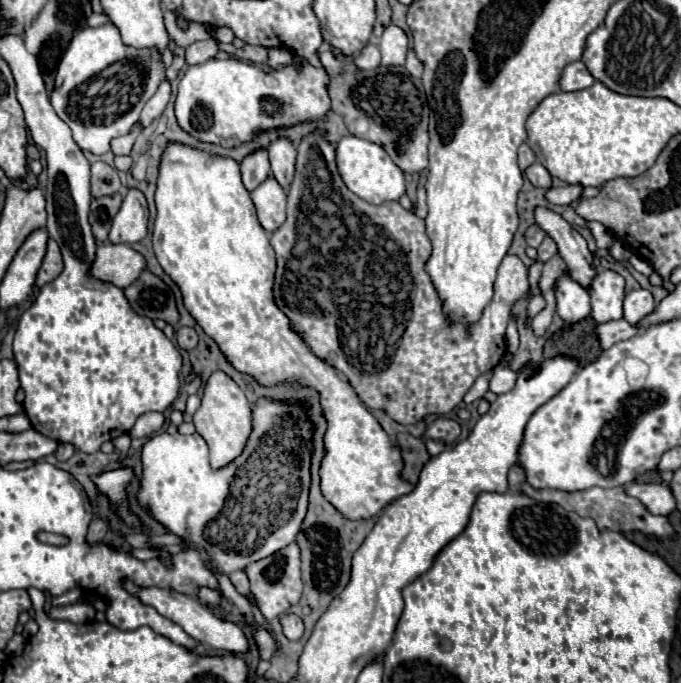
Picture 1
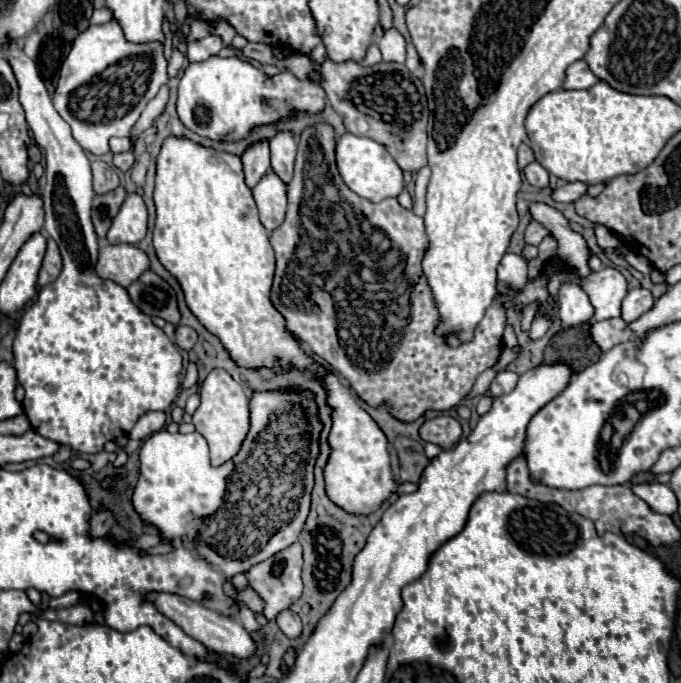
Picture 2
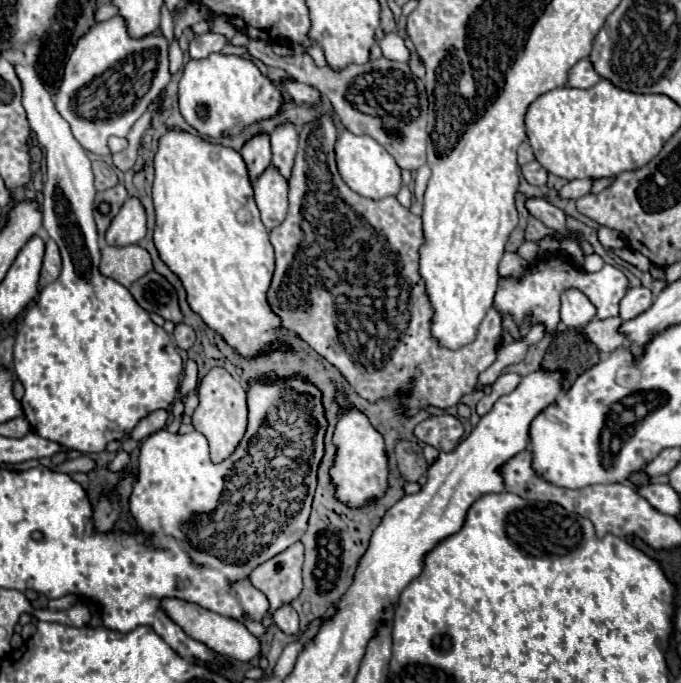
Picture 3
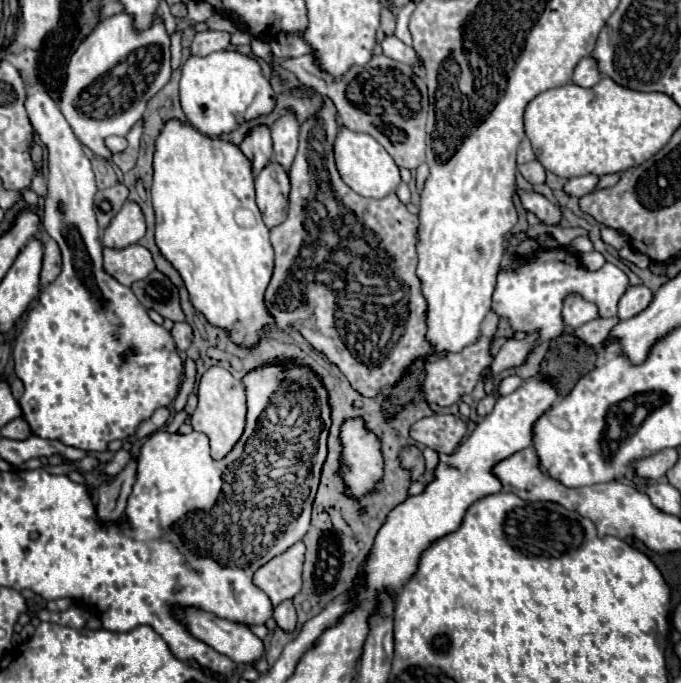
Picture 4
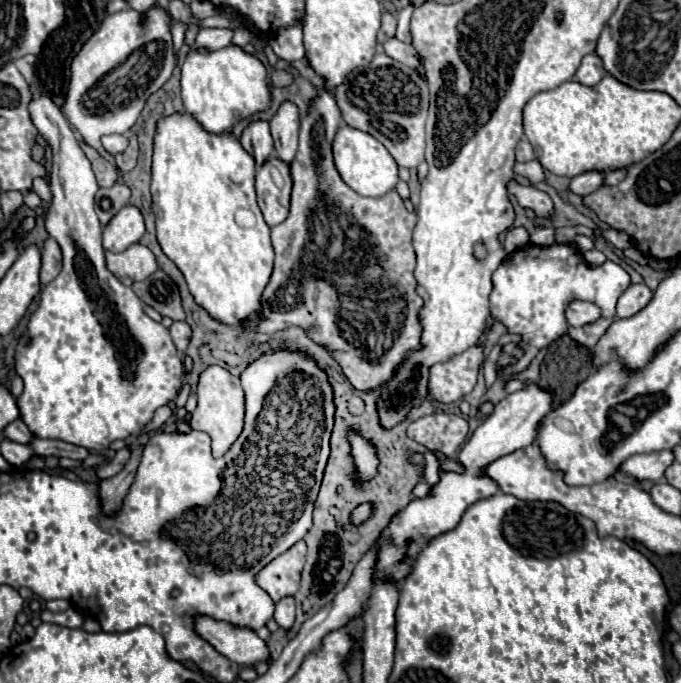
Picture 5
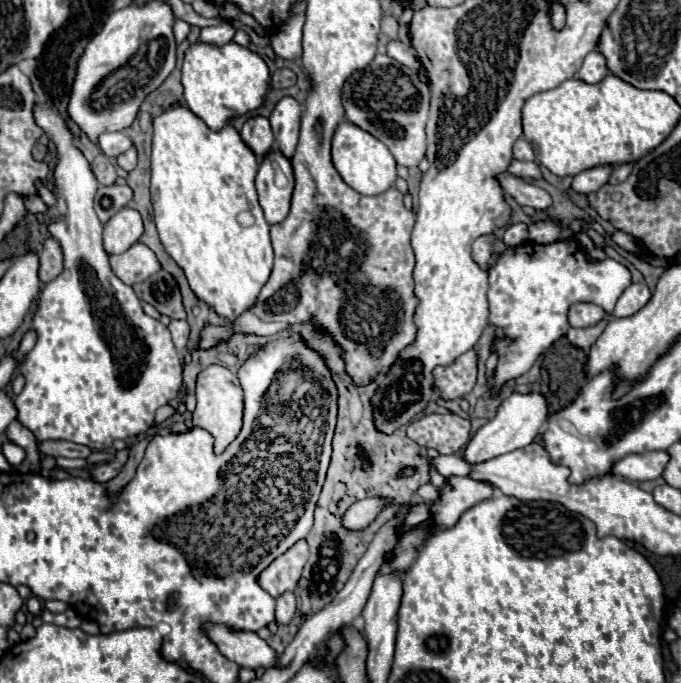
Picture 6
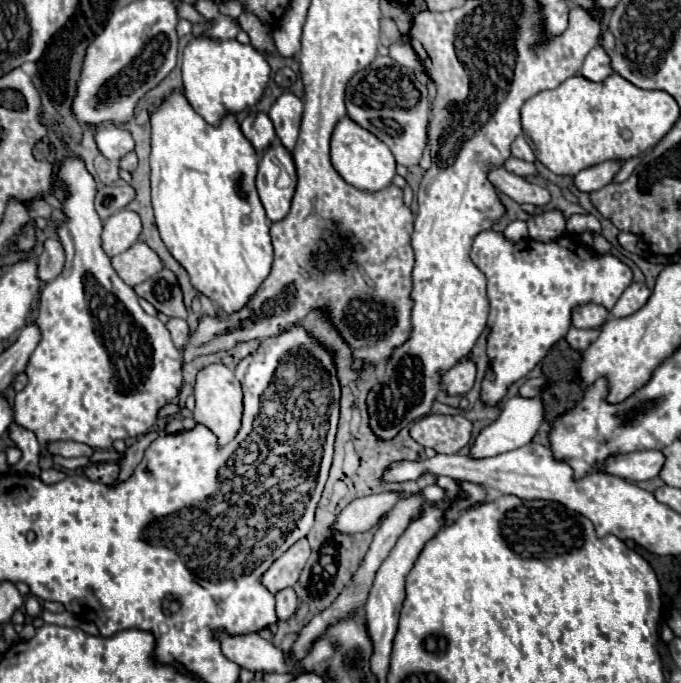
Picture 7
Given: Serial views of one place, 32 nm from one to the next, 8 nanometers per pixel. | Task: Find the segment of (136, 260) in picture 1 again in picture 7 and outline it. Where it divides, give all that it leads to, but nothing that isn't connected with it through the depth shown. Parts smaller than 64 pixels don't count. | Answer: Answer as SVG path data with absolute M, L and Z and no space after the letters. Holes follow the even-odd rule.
M136 242L126 252L112 258L112 268L128 286L136 286L160 272L162 262L150 246L146 246L144 242Z

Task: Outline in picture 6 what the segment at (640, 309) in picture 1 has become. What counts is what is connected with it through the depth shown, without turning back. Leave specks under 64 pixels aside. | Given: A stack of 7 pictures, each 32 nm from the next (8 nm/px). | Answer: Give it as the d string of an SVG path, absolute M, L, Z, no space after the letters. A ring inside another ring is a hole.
M630 284L624 294L620 296L620 300L616 302L616 308L614 308L614 316L616 318L626 318L626 316L632 316L636 314L640 308L644 308L650 300L652 292L648 290L646 284Z

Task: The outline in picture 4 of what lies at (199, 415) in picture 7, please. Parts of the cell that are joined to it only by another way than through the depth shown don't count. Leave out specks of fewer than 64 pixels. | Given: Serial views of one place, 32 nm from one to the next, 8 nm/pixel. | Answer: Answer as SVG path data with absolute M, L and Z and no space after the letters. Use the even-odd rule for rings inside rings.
M214 366L210 368L198 384L198 406L190 416L190 424L194 430L204 432L210 440L210 450L214 460L222 460L232 452L236 442L240 440L246 424L246 394L240 380L236 380L228 370Z

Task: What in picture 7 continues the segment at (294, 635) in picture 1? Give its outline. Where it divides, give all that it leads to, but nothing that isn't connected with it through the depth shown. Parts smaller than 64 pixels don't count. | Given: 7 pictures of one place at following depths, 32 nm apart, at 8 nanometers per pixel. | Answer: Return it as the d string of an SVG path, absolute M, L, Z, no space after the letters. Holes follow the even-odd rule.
M286 588L286 590L276 594L276 616L278 616L278 620L286 622L288 618L292 618L296 612L296 606L298 606L298 602L296 602L296 594L292 588Z

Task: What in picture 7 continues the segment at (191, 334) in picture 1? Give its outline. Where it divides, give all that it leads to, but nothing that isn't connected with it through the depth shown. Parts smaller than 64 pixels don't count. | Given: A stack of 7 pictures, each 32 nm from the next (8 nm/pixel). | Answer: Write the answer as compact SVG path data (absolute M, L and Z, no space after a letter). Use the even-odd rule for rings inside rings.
M170 318L170 322L166 324L166 328L168 328L170 334L172 334L172 342L174 342L174 346L182 352L182 350L184 350L184 344L186 344L186 340L188 340L188 336L190 336L190 330L188 330L186 320Z

